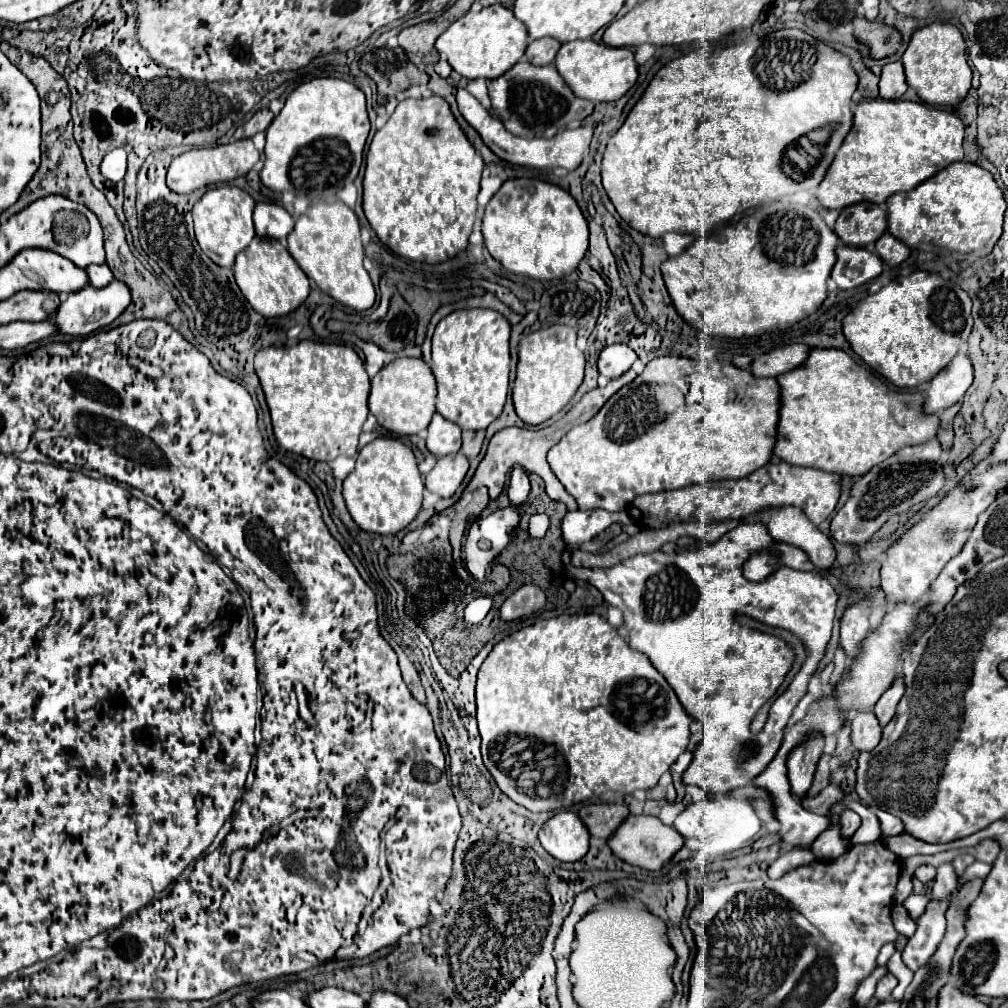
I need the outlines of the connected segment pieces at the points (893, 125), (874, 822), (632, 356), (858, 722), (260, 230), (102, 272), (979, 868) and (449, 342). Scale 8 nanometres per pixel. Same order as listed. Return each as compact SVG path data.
M904 99L858 103L854 107L852 129L826 171L824 181L818 185L816 197L822 207L834 211L860 201L884 205L890 195L910 191L950 163L962 161L962 139L964 123L948 111Z
M852 803L852 809L858 811L858 815L862 817L862 825L860 825L860 829L850 838L850 842L856 845L870 843L870 841L880 839L882 831L880 831L878 817L866 805L862 805L862 803Z
M610 345L600 353L598 371L606 379L616 379L624 375L636 359L638 355L628 345Z
M870 711L870 713L858 713L852 721L852 743L858 751L864 749L872 749L874 745L878 745L882 737L882 727L878 717Z
M262 201L254 207L256 235L284 239L294 229L294 217L274 201Z
M106 263L104 265L90 265L86 271L90 277L90 285L94 285L94 287L102 287L102 285L108 285L114 281L114 273L110 271L110 267Z
M974 861L966 871L964 871L964 875L958 879L958 887L956 887L956 891L962 887L962 885L966 885L966 883L970 883L970 881L974 881L974 879L986 879L988 877L988 873L990 873L990 865L988 863L980 863L980 861Z
M460 309L446 315L432 337L432 373L438 385L436 411L448 421L454 421L462 429L486 429L506 403L510 383L510 321L494 309Z

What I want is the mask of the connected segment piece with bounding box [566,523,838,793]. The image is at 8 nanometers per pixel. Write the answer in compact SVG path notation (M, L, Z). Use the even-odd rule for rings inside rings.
M742 523L734 527L732 531L728 531L726 535L722 535L716 543L684 549L682 553L652 551L652 553L640 553L640 555L628 557L610 569L586 569L586 567L574 567L574 565L568 565L566 569L568 577L582 579L594 585L602 593L608 605L618 607L622 611L624 625L630 635L630 647L644 653L650 659L650 663L664 675L664 679L676 691L684 709L692 715L694 720L704 725L703 739L693 752L690 767L684 771L684 783L698 785L706 793L728 793L732 789L744 787L760 771L766 769L766 765L772 761L772 757L776 755L782 743L782 729L786 727L788 717L792 715L798 701L806 695L812 669L818 667L820 663L820 655L816 651L826 649L830 641L838 597L824 575L820 575L818 571L796 571L796 569L782 567L762 583L750 583L742 577L742 563L752 553L769 547L771 544L772 537L768 535L768 529L764 525ZM738 614L748 615L770 627L780 627L780 629L790 631L804 643L808 651L808 657L802 663L802 669L796 673L794 681L772 703L768 721L758 735L750 733L750 721L754 719L756 711L770 697L774 697L774 693L778 691L786 673L792 667L794 655L792 655L792 649L786 645L786 641L740 625L736 621Z

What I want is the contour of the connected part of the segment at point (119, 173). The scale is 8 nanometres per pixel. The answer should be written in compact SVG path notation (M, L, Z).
M114 149L114 151L110 151L110 153L104 157L104 161L102 161L102 165L100 165L100 173L102 173L106 179L118 183L118 181L124 181L126 167L128 167L128 163L126 163L126 153L124 153L124 149Z

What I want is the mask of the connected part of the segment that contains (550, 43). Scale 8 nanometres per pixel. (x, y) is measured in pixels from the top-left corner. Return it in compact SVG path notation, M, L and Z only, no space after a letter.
M544 37L544 39L536 39L528 45L526 49L526 57L530 63L534 65L548 65L554 61L558 49L562 47L560 41L552 39L552 37Z

